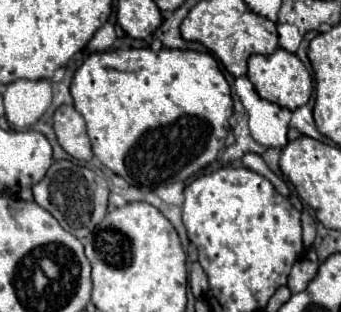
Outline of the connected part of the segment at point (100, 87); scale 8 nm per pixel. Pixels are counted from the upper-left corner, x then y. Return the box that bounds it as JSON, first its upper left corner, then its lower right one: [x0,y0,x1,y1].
[71,49,233,189]

